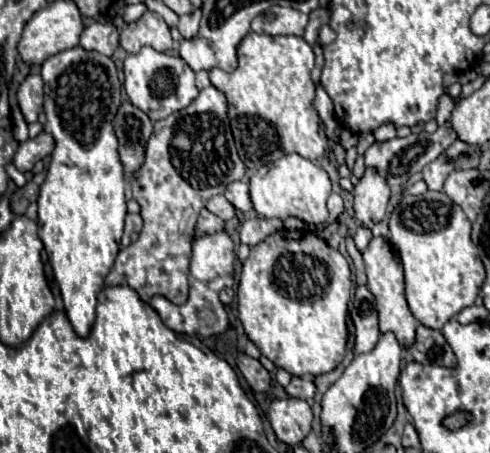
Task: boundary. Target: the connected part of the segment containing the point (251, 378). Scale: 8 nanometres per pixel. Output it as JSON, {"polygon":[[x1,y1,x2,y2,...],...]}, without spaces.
{"polygon":[[240,353,236,359,236,365,254,391,262,393,262,391,270,389,270,373,260,365,258,359,252,359,246,353]]}

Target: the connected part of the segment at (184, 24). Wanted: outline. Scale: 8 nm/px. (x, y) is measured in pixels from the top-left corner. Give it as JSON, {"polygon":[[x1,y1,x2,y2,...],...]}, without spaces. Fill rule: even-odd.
{"polygon":[[196,9,196,13,190,15,182,15,180,23,178,23,178,31,184,39,192,39,198,35,198,25,200,25,200,9]]}

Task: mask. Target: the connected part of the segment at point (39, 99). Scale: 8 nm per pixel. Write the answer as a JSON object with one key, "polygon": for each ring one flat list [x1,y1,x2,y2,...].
{"polygon":[[28,75,22,81,18,89,18,105,26,123,38,121,38,113,42,111,42,105,44,105,44,91,42,91,40,75]]}

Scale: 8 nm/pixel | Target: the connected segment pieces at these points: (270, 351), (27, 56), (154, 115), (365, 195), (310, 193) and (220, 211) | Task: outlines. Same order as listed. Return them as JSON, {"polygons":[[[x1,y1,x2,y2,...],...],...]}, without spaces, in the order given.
{"polygons":[[[278,231,250,247,250,255,244,261,238,281,238,317,246,329,248,339,276,367,282,367,296,377,318,377,336,369,346,355,350,287,350,265,338,249,332,249,324,239,310,231]],[[54,1,48,7,34,13,32,19,24,25,22,37,18,41,18,53,22,61,28,65,42,65,48,57,76,47,80,41,82,29,84,29,84,23,78,7,72,1]],[[144,47,138,55,128,55,124,61,124,89,130,101,142,109,152,121,160,121,184,107,188,107,196,97,198,89,194,85,194,73,180,61,180,57,172,57,168,53,154,51,152,47]],[[366,167,364,175,360,177,354,189,354,213,358,223,374,227,378,221,382,221,388,199,390,199,388,181,376,169]],[[298,153,284,155,282,159,274,161,272,165,266,165,250,175,250,195,254,209,260,217,276,217,276,219,288,219,296,217,304,223,326,223,330,219,326,199,332,191,332,183,328,173,314,165,312,161,300,157]],[[216,195,216,197,212,197,212,201,208,201,206,209,208,209,208,211,212,211,214,215,222,217,224,221,228,221,228,219,236,217,236,209,234,209,234,205,232,205,230,201,226,201,226,197,224,197,224,195]]]}

